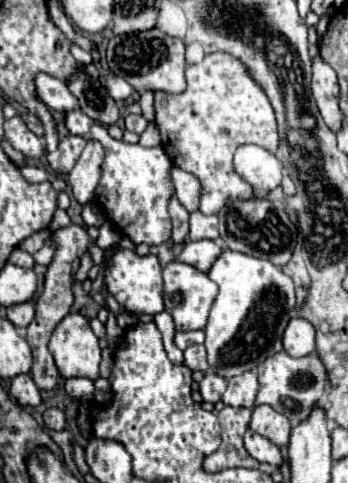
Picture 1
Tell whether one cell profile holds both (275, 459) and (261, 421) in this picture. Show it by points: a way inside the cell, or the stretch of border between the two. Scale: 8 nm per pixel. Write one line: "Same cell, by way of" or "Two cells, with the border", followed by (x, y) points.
Two cells, with the border (248, 428), (251, 428), (255, 433), (259, 433), (259, 435), (263, 435), (263, 437), (267, 437), (271, 443), (278, 445), (280, 448)

